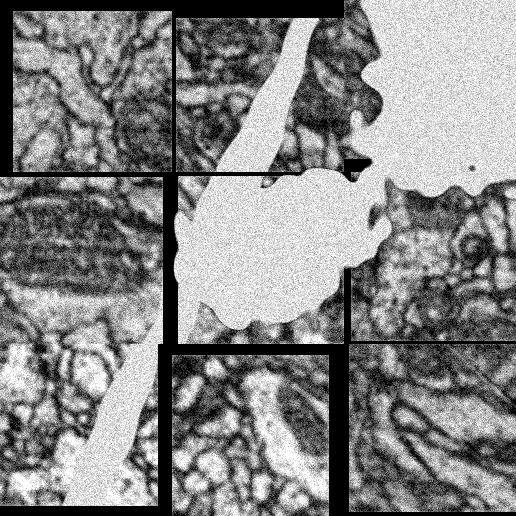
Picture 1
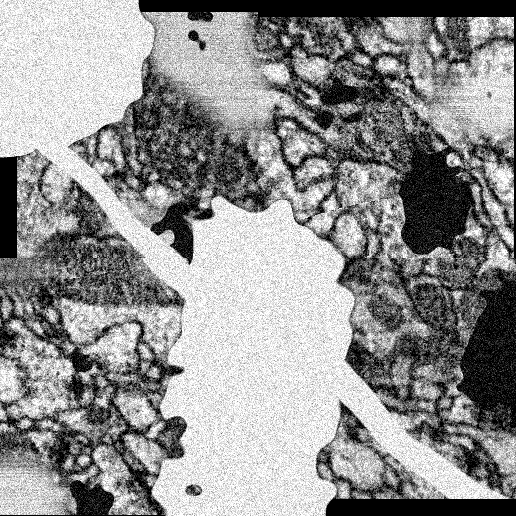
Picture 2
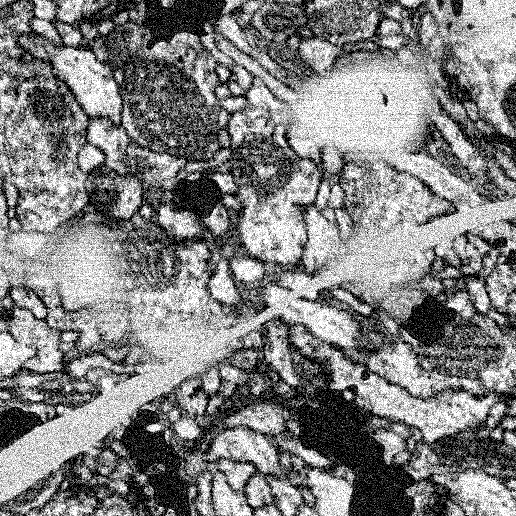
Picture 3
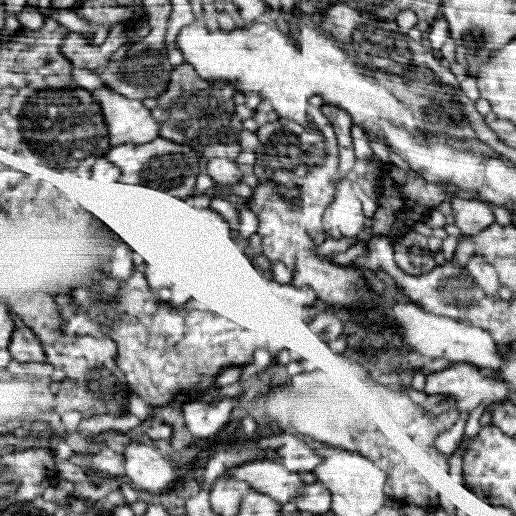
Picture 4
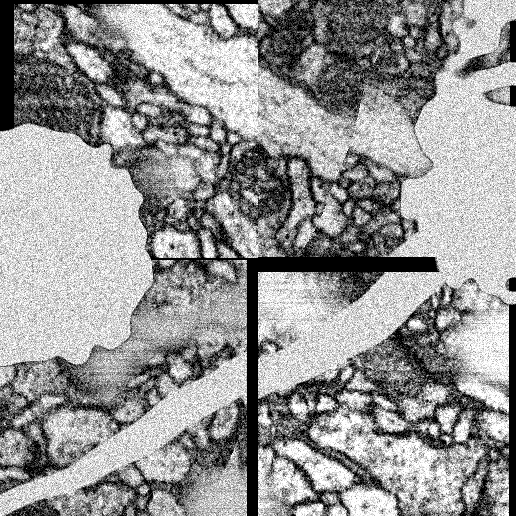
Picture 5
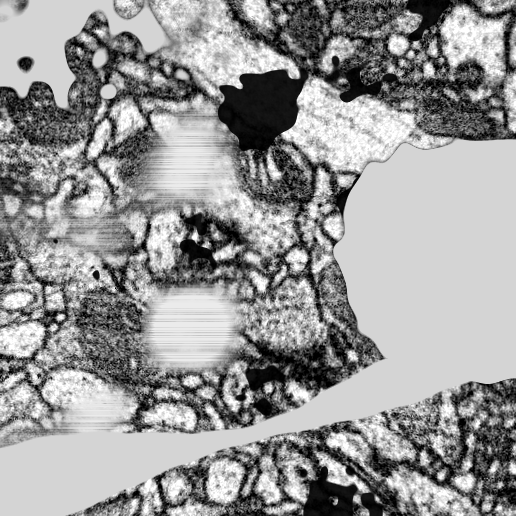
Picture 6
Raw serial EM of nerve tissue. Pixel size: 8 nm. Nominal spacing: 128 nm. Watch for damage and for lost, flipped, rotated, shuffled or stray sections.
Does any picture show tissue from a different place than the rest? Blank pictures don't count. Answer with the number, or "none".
none

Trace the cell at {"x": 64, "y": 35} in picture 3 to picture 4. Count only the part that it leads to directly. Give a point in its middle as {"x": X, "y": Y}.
{"x": 141, "y": 75}

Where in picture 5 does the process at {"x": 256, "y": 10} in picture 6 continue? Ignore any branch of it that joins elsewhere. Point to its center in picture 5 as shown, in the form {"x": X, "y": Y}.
{"x": 249, "y": 11}

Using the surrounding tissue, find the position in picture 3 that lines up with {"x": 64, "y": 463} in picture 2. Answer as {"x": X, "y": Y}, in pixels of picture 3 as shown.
{"x": 69, "y": 474}

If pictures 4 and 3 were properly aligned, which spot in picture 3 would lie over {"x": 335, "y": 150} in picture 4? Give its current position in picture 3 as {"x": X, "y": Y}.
{"x": 309, "y": 177}

